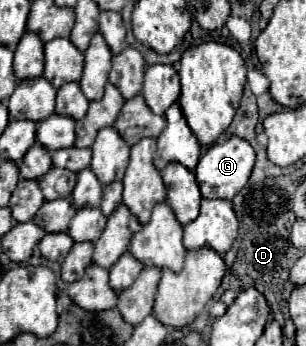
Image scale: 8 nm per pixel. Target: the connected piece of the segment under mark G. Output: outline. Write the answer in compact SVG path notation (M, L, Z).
M232 136L228 140L220 140L214 146L210 146L200 156L200 162L198 162L196 170L194 170L202 198L232 200L248 184L248 178L250 178L252 168L254 168L254 160L256 160L254 148L246 140L242 140L238 136Z

